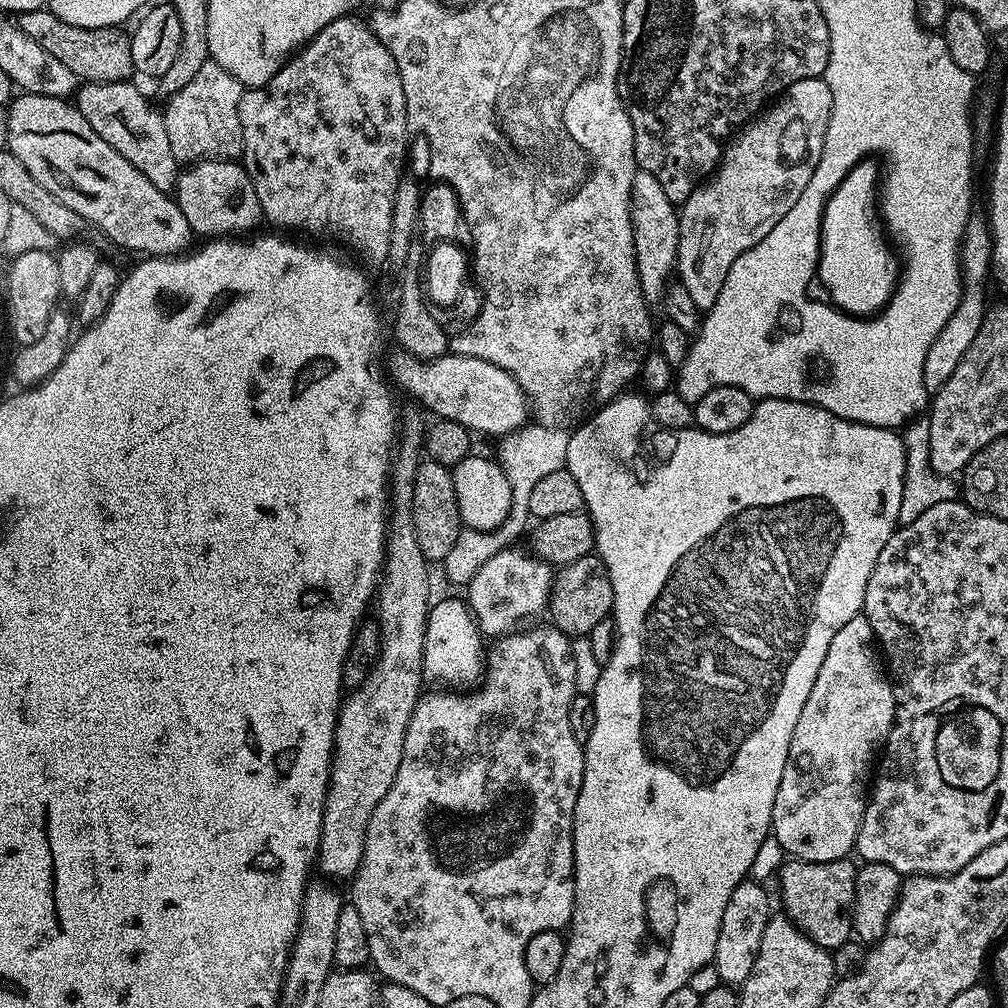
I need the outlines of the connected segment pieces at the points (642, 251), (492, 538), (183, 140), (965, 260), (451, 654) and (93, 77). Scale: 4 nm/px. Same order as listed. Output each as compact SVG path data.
M636 171L632 182L632 233L634 234L634 254L636 269L642 286L644 301L656 306L664 299L664 289L670 283L670 277L676 270L678 254L678 230L680 217L677 205L671 204L662 191L662 185L654 174Z
M528 424L518 432L508 433L500 441L500 456L498 462L510 482L511 488L511 508L507 515L506 522L499 528L494 528L488 532L478 531L473 528L461 529L458 541L448 553L447 558L442 561L442 568L447 578L454 584L467 586L474 574L478 572L480 566L498 554L502 549L515 545L517 540L527 531L530 514L530 493L534 490L538 478L544 478L547 474L552 474L555 470L560 470L566 466L566 451L569 446L570 434L567 429L542 427L537 424Z
M204 64L182 90L171 93L167 97L168 105L163 105L162 111L166 122L166 135L170 137L170 147L174 150L174 158L181 165L195 164L198 160L236 160L244 155L244 139L242 138L242 122L240 121L240 103L246 89L218 64Z
M973 217L966 228L961 240L961 277L962 291L958 306L949 322L943 327L934 340L934 345L930 346L930 351L926 354L926 363L923 367L923 381L929 394L934 394L945 385L947 378L950 378L954 369L961 361L963 354L969 349L970 343L977 337L977 332L981 328L981 322L986 315L986 303L984 304L984 282L990 276L992 262L992 238L991 232L987 229L987 223Z
M463 599L440 600L428 609L424 639L424 678L431 682L448 682L452 690L464 690L475 685L486 667L486 640L476 624L471 609Z
M47 7L36 8L32 12L19 13L18 23L22 34L27 34L42 46L42 50L54 54L58 62L74 70L77 81L90 84L131 81L134 76L132 66L132 42L123 27L83 28L62 22Z

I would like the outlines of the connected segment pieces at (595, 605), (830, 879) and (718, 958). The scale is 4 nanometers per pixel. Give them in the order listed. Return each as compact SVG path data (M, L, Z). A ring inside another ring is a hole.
M595 554L583 556L578 558L578 562L563 565L555 573L546 612L552 615L551 623L554 627L565 636L584 638L590 630L594 630L594 626L598 626L598 622L609 619L613 598L614 590L608 581L608 568Z
M792 858L781 866L778 873L778 881L780 880L780 900L784 903L784 908L782 908L783 915L787 916L788 919L800 929L800 931L805 932L806 935L820 948L835 950L843 946L844 943L853 935L852 903L854 902L854 882L856 881L857 865L855 863L851 864L850 861L851 859L845 858L843 860L831 860L830 862L810 862L809 860L797 860Z
M751 878L741 880L740 885L730 894L726 910L722 910L722 926L718 930L718 946L714 950L714 963L724 986L743 986L754 970L754 958L758 946L762 946L762 934L768 925L768 892L763 883Z

